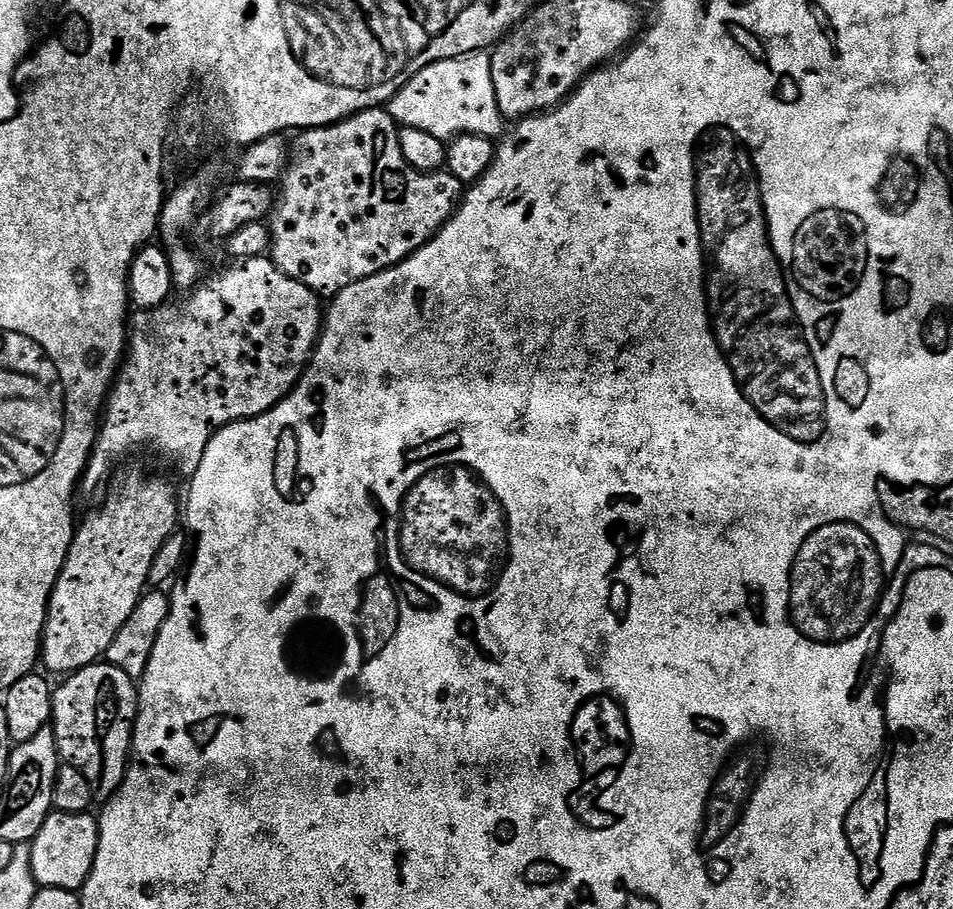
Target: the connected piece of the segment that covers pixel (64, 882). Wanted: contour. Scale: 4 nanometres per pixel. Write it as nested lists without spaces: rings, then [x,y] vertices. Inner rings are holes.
[[[51,811],[42,830],[30,841],[32,848],[32,879],[40,888],[57,888],[67,892],[79,893],[90,878],[94,858],[98,854],[100,821],[91,811],[70,814]]]

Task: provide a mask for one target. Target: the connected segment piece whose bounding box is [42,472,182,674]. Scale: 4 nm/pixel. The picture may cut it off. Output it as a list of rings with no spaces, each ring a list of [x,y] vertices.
[[[132,472],[121,482],[117,492],[105,498],[100,512],[92,512],[85,520],[79,521],[76,537],[48,599],[48,617],[42,637],[42,664],[52,672],[71,674],[97,663],[107,653],[110,642],[114,642],[118,630],[122,630],[126,618],[130,618],[130,614],[134,614],[134,606],[138,606],[148,584],[150,566],[154,566],[154,558],[158,558],[162,542],[178,531],[181,520],[182,504],[176,501],[176,492],[170,481],[160,476]]]

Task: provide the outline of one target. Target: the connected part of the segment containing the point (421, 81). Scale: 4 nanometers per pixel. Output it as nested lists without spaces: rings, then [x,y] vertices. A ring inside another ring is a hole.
[[[487,51],[471,52],[468,56],[415,69],[408,76],[406,86],[388,101],[386,111],[400,128],[422,130],[445,142],[462,134],[500,138],[506,132],[506,121],[498,110],[498,98],[494,94],[492,57]]]

